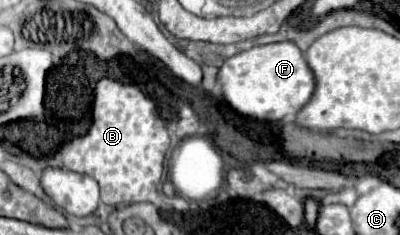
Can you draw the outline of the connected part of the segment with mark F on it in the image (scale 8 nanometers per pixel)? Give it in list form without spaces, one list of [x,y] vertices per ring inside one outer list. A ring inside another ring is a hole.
[[[291,41],[251,47],[229,57],[219,69],[219,83],[225,101],[237,113],[259,121],[281,121],[287,115],[297,115],[315,91],[315,75],[301,49]]]

